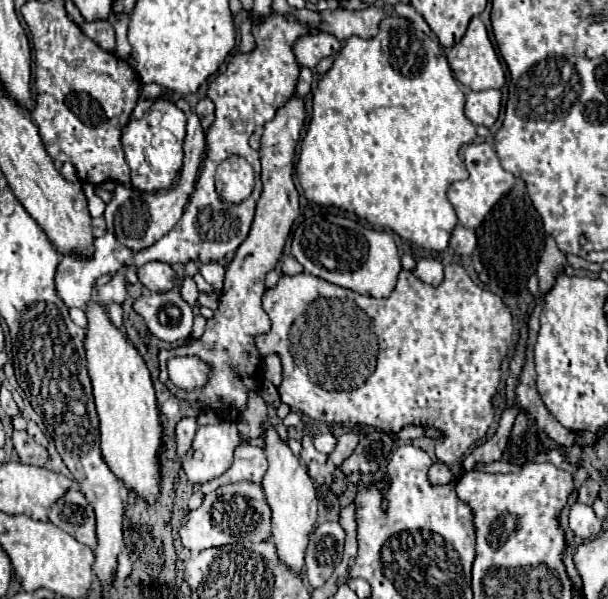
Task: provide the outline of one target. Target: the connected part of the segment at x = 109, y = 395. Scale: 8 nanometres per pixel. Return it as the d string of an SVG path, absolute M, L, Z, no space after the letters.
M89 303L87 309L87 371L93 385L95 407L99 415L101 453L109 469L127 491L133 491L147 505L159 499L159 449L163 449L163 427L159 425L159 409L149 369L137 349L129 345L125 333L115 329L105 309Z

